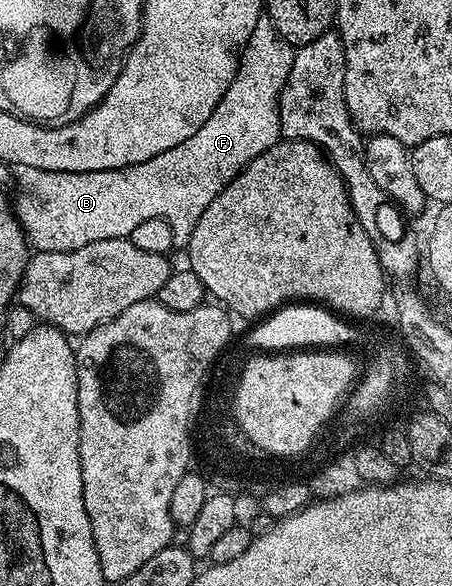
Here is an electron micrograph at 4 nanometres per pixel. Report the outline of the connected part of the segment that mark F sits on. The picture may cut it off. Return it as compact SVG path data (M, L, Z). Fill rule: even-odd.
M261 19L250 31L250 39L240 55L240 66L218 107L186 139L168 151L168 169L172 169L172 223L174 246L187 246L190 235L202 219L202 211L258 155L262 155L280 135L280 96L296 58L296 49L276 30L271 21Z

